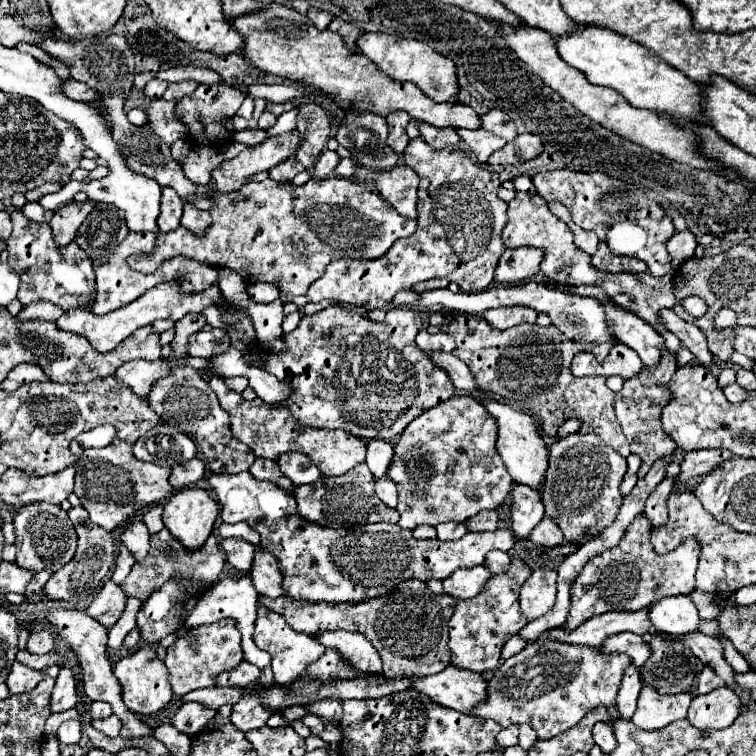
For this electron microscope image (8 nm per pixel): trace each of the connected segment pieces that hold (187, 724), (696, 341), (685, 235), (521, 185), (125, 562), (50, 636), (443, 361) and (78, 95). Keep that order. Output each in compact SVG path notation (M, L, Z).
M184 703L174 715L172 725L180 729L182 733L188 733L190 737L196 735L212 717L216 715L216 709L204 707L200 703Z
M662 309L660 311L660 319L682 341L682 345L688 347L694 353L694 357L696 357L698 363L702 363L704 367L710 367L710 363L712 363L714 357L710 355L710 351L706 347L706 339L702 335L702 331L694 323L682 321L672 309Z
M690 229L676 233L670 241L668 241L668 251L672 255L672 265L678 267L680 263L684 263L684 259L690 259L694 255L696 249L696 237Z
M518 175L518 177L514 177L514 189L516 191L524 191L524 193L536 193L536 189L534 189L534 185L532 185L532 179L530 177L526 177L526 175Z
M120 545L120 549L118 549L118 559L116 559L116 569L114 569L114 573L112 573L112 581L116 581L116 583L120 585L120 583L126 579L126 575L130 573L132 565L134 565L134 555L128 551L126 545Z
M40 627L30 635L26 649L30 653L40 655L40 653L50 653L54 645L56 645L56 633L50 627Z
M426 353L438 367L442 367L448 375L450 375L450 379L452 379L452 383L454 383L454 387L456 389L460 389L460 391L480 391L478 389L478 385L476 385L476 381L474 381L474 377L472 377L472 373L470 373L470 369L466 367L466 363L462 363L458 357L454 357L454 355L448 355L448 353Z
M68 79L62 83L64 87L64 95L68 95L70 99L74 101L86 101L86 103L92 103L92 101L100 101L100 93L80 81L74 81L74 79Z

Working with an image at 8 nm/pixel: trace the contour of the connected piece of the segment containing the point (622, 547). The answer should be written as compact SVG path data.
M646 513L638 515L616 547L602 551L584 565L582 573L572 583L570 613L564 625L566 631L608 611L638 611L668 595L688 595L694 589L694 573L700 557L698 539L686 537L674 551L656 555L650 543L650 529L652 523Z

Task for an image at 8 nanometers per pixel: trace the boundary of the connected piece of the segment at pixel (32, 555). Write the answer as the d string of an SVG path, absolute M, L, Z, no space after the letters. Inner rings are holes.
M30 503L22 507L14 515L14 527L16 527L16 565L30 569L30 571L42 571L48 569L50 573L58 571L62 565L66 565L74 553L76 553L76 531L72 521L68 519L68 513L62 511L58 505L52 503Z

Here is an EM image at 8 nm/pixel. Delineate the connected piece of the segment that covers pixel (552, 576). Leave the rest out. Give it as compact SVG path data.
M534 569L520 591L520 607L528 621L544 615L556 601L556 569Z

